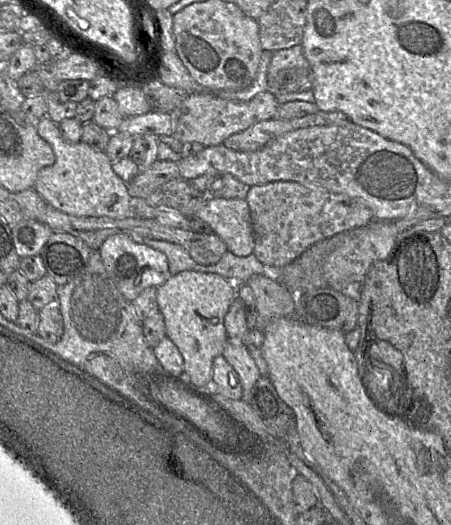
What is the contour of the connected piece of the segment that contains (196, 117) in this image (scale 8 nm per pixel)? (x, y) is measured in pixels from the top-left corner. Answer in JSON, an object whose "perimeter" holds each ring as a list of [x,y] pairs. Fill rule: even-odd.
{"perimeter":[[[206,91],[191,92],[172,112],[174,136],[183,144],[198,142],[205,147],[223,144],[229,136],[241,132],[257,122],[273,119],[279,107],[274,94],[261,92],[247,101],[227,100]]]}

